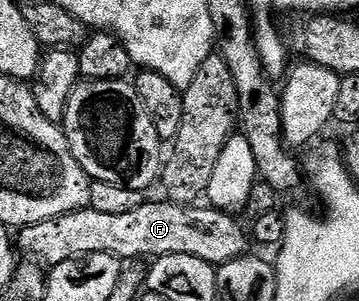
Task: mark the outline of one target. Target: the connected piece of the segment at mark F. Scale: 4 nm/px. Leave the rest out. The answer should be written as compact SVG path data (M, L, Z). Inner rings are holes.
M146 201L138 205L138 209L130 209L130 213L98 213L89 205L83 211L50 217L50 221L19 228L18 247L48 269L62 265L62 261L94 253L115 255L121 261L144 261L140 259L186 253L186 257L202 257L202 261L213 265L229 263L249 254L249 232L236 220L239 218L235 214L218 211L211 205L163 202Z

